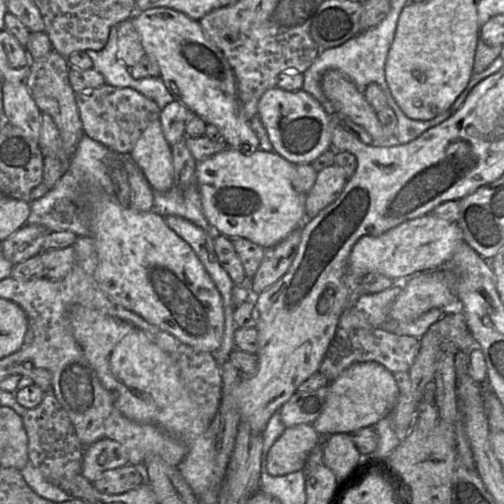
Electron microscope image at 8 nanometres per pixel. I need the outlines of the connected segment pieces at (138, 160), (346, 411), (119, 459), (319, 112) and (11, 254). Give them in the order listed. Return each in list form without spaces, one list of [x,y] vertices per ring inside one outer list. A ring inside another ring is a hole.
[[[160,119],[152,121],[137,140],[129,157],[142,170],[149,184],[155,192],[168,192],[174,187],[174,168],[171,147],[167,143]]]
[[[377,362],[352,364],[329,384],[329,393],[324,410],[312,423],[320,436],[347,433],[374,426],[389,415],[400,395],[394,374]]]
[[[104,438],[84,448],[81,474],[92,483],[104,471],[128,464],[126,449],[119,442]]]
[[[268,89],[258,103],[258,116],[266,129],[273,151],[294,165],[312,163],[331,149],[334,118],[304,90]]]
[[[25,224],[1,242],[4,257],[13,265],[23,262],[43,251],[49,231],[38,224]]]

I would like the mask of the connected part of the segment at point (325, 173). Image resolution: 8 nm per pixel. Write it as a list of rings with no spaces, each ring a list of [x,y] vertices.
[[[337,164],[317,172],[316,180],[306,195],[306,219],[315,217],[341,194],[348,176]]]

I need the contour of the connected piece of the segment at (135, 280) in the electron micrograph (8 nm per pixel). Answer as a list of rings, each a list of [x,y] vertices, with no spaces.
[[[94,194],[90,201],[90,229],[98,257],[94,277],[112,302],[199,351],[218,350],[224,333],[222,297],[193,249],[166,224],[163,216],[153,210],[140,212],[123,207],[114,194]]]

